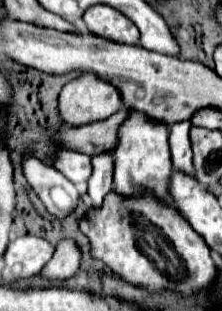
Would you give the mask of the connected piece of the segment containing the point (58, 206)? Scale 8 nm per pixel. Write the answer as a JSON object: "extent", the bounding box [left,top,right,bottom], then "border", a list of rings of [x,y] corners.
{"extent":[22,155,80,217],"border":[[[26,155],[22,167],[30,187],[38,193],[50,215],[66,217],[76,209],[80,193],[74,183],[70,183],[62,173],[58,173],[58,169],[38,161],[32,155]]]}

